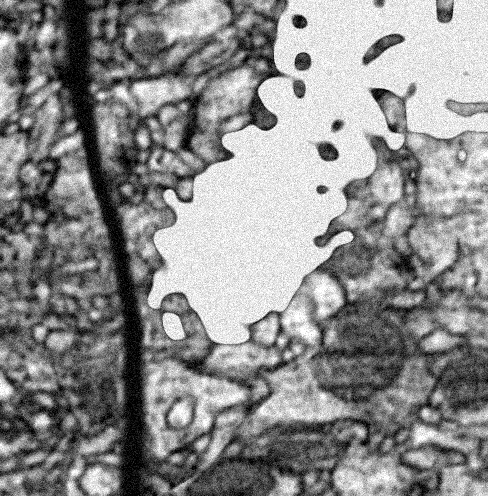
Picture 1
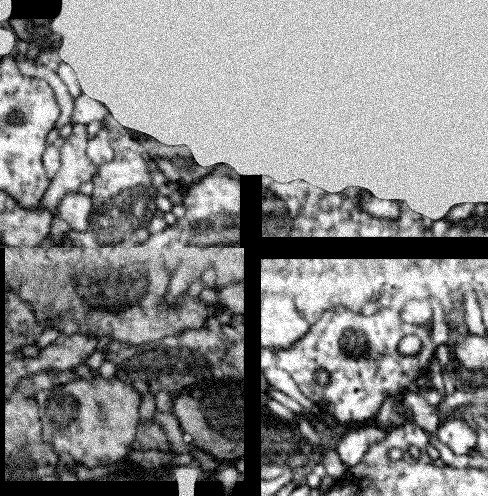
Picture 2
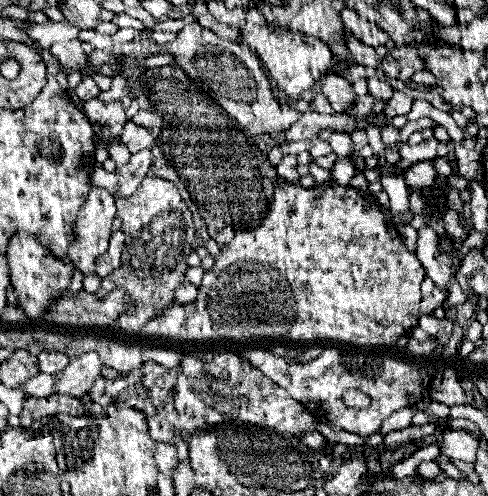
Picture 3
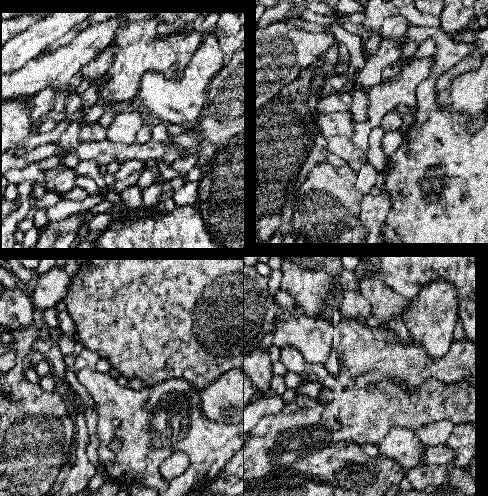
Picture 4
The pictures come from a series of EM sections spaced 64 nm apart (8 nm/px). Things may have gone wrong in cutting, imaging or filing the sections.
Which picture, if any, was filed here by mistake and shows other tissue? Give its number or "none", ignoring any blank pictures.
none

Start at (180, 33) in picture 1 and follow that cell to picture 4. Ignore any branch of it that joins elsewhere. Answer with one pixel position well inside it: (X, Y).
(178, 101)

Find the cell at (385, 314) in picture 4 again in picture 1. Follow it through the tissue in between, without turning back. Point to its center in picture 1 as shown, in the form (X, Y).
(385, 178)

